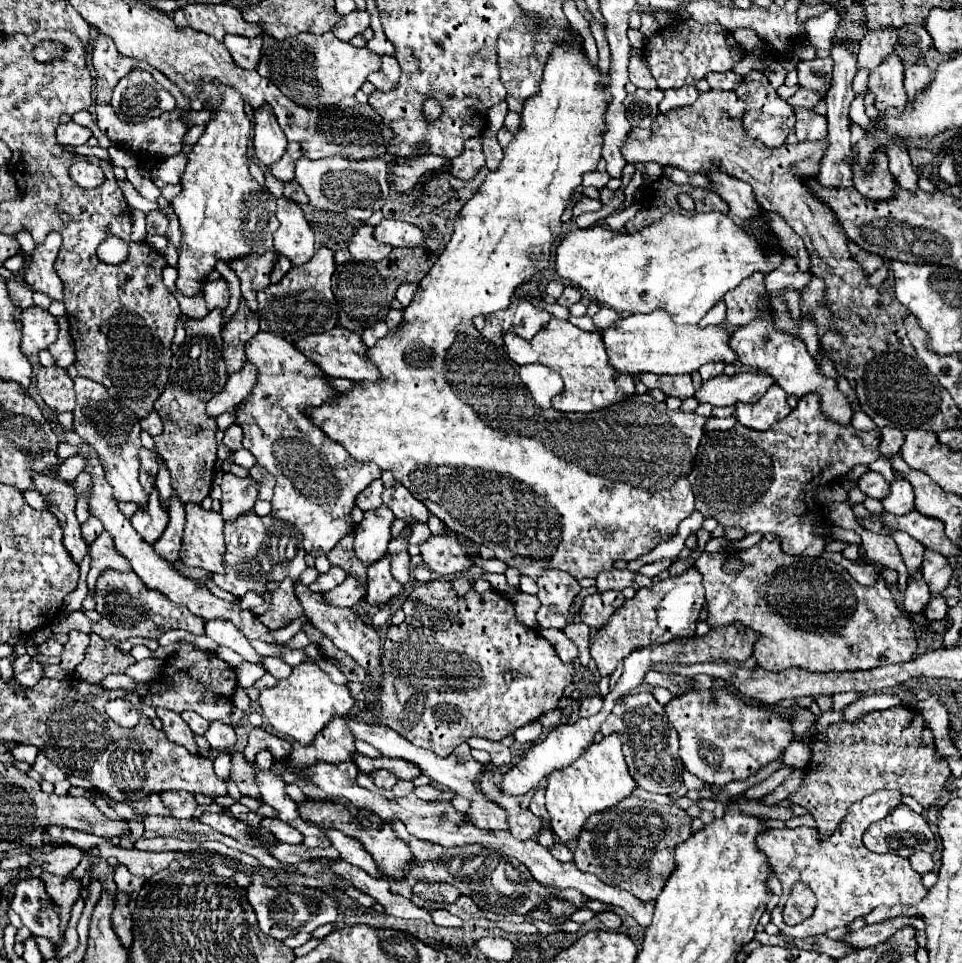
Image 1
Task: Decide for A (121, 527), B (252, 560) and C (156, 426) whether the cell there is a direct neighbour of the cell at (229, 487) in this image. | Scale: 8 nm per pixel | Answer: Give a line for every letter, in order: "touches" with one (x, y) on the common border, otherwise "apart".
A: apart
B: touches (238, 516)
C: apart

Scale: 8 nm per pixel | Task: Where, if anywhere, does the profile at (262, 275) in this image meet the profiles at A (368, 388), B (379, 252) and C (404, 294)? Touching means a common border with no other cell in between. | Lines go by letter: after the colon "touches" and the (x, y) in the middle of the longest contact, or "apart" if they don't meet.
A: apart
B: apart
C: apart

